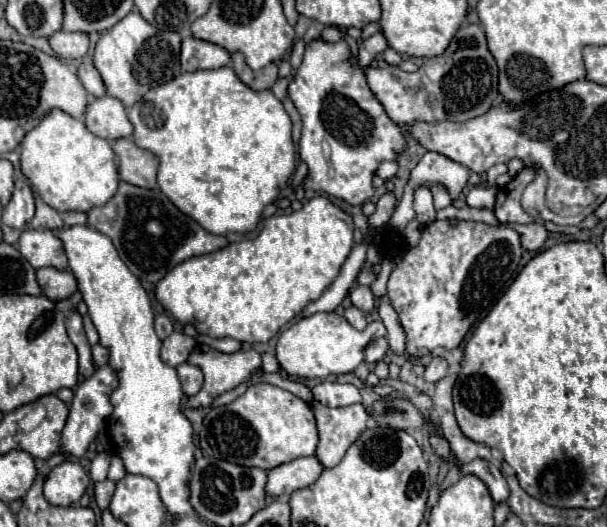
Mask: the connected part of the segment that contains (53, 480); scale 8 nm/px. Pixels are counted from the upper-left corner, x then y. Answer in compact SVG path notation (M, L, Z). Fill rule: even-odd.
M65 460L49 472L43 484L43 496L55 506L71 506L79 502L87 486L89 476L83 466L73 460Z

